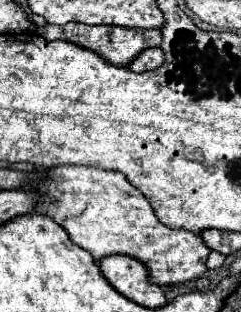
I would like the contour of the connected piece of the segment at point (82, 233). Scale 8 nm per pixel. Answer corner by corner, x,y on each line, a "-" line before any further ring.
55,166
49,170
45,182
27,188
41,192
31,212
53,218
95,262
111,254
131,256
147,268
149,280
159,286
195,280
207,272
205,260
211,250
201,242
201,236
189,230
171,230
163,226
149,200
131,186
121,172
95,166

